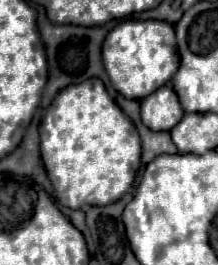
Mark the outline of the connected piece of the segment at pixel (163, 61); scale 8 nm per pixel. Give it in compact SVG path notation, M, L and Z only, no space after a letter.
M125 20L117 24L103 42L103 66L119 94L143 100L157 88L165 86L177 72L179 54L173 26L163 20Z

